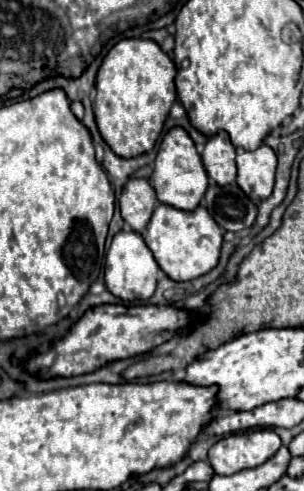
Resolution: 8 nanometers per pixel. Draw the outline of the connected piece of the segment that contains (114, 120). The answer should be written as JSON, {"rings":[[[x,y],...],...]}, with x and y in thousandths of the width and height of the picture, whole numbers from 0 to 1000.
{"rings":[[[398,81],[345,114],[319,151],[319,196],[306,208],[313,248],[359,301],[405,322],[497,310],[569,208],[582,138],[569,122],[497,81]]]}

